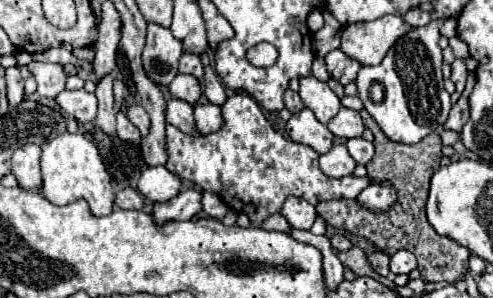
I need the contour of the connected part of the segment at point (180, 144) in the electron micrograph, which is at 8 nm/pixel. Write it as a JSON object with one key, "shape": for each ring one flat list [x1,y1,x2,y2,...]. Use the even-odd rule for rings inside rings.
{"shape":[[234,94,222,106,222,116,226,124,220,128,220,134,208,134,204,138,194,138,172,124,166,126,166,148,168,164,166,168,176,172,180,178,192,180,202,190,218,194,232,210,246,212,254,226,260,226,264,218,274,212,280,212,288,196,298,196,310,204,336,198,356,198,370,212,386,212,396,202,396,192,388,180,372,184,368,176,342,176,330,178,318,166,318,152,310,146,298,144,290,138,284,138,276,132,270,122,264,118,258,102,248,94],[370,184,370,186,368,186],[364,190,364,192,362,192]]}

